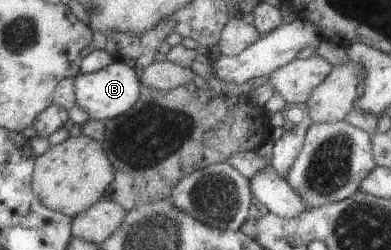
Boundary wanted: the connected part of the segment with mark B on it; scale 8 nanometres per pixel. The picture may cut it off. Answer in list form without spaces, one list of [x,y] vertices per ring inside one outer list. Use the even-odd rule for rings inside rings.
[[[113,61],[95,72],[79,72],[73,77],[75,104],[91,120],[104,121],[125,112],[139,98],[139,74],[125,61]]]

